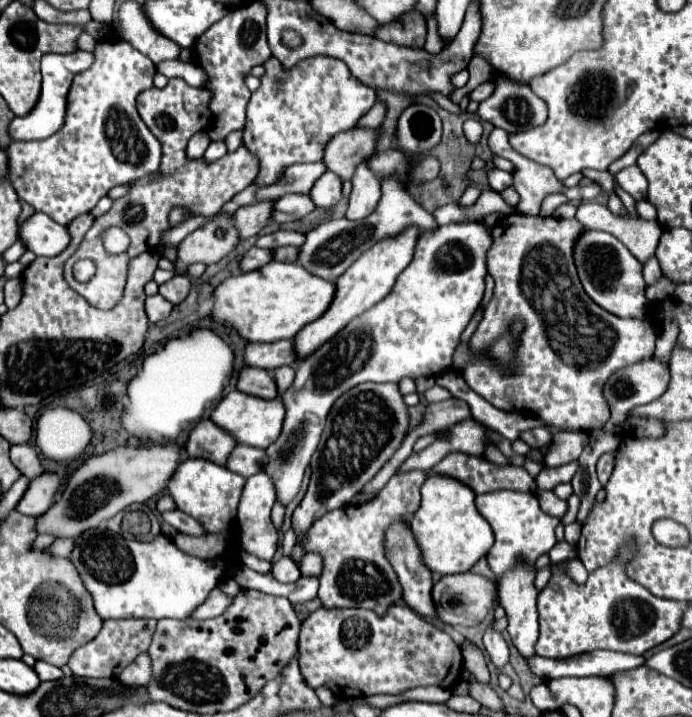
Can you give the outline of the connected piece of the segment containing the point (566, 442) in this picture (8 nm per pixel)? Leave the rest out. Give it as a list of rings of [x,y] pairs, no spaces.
[[[585,432],[555,434],[553,440],[555,440],[555,450],[551,450],[551,454],[547,454],[547,458],[545,458],[545,466],[549,466],[549,468],[557,468],[557,466],[577,460],[581,456],[585,444],[589,442],[589,434],[585,434]]]

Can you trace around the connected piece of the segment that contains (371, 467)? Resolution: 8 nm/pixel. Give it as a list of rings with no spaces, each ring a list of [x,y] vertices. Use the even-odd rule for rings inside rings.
[[[365,382],[363,386],[355,386],[355,390],[349,390],[335,402],[331,408],[331,414],[327,416],[327,426],[323,430],[323,438],[319,442],[317,452],[311,458],[311,482],[307,488],[305,498],[293,512],[293,528],[297,532],[297,538],[303,536],[303,530],[317,518],[321,518],[325,512],[331,512],[339,506],[347,506],[351,498],[363,488],[365,482],[369,482],[385,462],[399,450],[399,446],[405,442],[409,434],[409,410],[403,402],[403,394],[399,392],[397,384],[375,384]]]

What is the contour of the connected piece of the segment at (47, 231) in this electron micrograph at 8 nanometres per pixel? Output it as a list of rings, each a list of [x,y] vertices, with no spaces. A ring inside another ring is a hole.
[[[43,212],[31,214],[19,226],[19,238],[35,256],[57,256],[69,242],[67,228],[57,224]]]

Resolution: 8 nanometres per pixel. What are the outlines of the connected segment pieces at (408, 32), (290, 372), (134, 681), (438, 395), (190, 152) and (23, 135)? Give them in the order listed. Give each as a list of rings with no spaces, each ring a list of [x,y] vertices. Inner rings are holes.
[[[409,10],[397,20],[379,24],[379,28],[375,28],[375,34],[371,34],[371,36],[379,38],[383,42],[395,42],[401,46],[423,48],[425,32],[427,32],[427,28],[425,28],[423,14],[417,10]]]
[[[283,366],[283,368],[277,368],[273,372],[275,376],[275,384],[277,384],[277,392],[279,392],[279,398],[283,400],[283,394],[291,388],[293,384],[293,378],[295,378],[295,370],[291,366]]]
[[[147,652],[139,654],[119,676],[125,686],[141,686],[147,684],[151,678],[151,658]]]
[[[433,386],[433,388],[429,388],[429,390],[425,392],[425,398],[427,398],[429,402],[441,402],[441,400],[451,398],[451,392],[449,392],[447,388],[443,388],[443,386]]]
[[[197,132],[197,134],[189,140],[189,144],[187,144],[187,156],[189,156],[189,158],[201,158],[203,152],[207,150],[209,142],[211,142],[211,140],[209,140],[207,134]]]
[[[75,50],[71,54],[47,54],[41,60],[41,74],[43,74],[43,86],[37,104],[27,116],[15,116],[7,128],[11,140],[43,140],[55,134],[59,126],[63,126],[63,114],[67,106],[67,92],[71,86],[71,80],[75,74],[91,68],[91,62],[95,62],[93,52]]]

